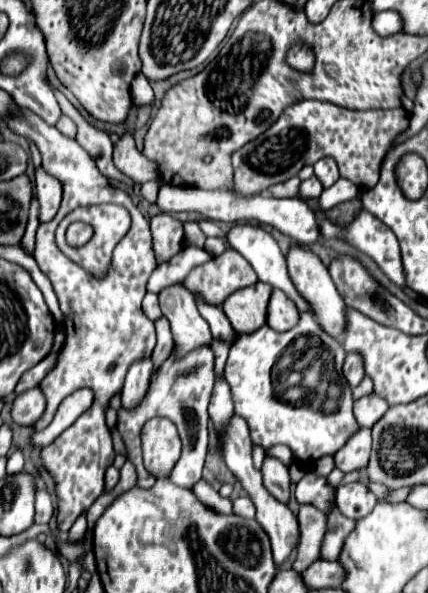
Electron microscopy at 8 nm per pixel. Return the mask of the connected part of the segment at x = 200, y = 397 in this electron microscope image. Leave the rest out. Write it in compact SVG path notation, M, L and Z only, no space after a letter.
M196 349L196 353L188 353L184 359L176 359L174 351L168 357L168 361L162 365L162 369L152 375L152 385L148 391L148 397L144 397L142 405L138 405L132 411L120 409L118 411L118 425L116 429L120 431L128 451L130 451L130 461L134 463L138 471L138 487L150 489L156 483L156 477L150 475L144 465L142 465L142 441L140 441L140 431L144 423L152 417L166 417L170 419L180 433L182 439L182 457L176 463L176 467L170 473L170 479L184 487L192 489L200 479L202 479L202 467L206 459L206 447L208 447L208 403L212 397L214 389L214 353L212 349Z

